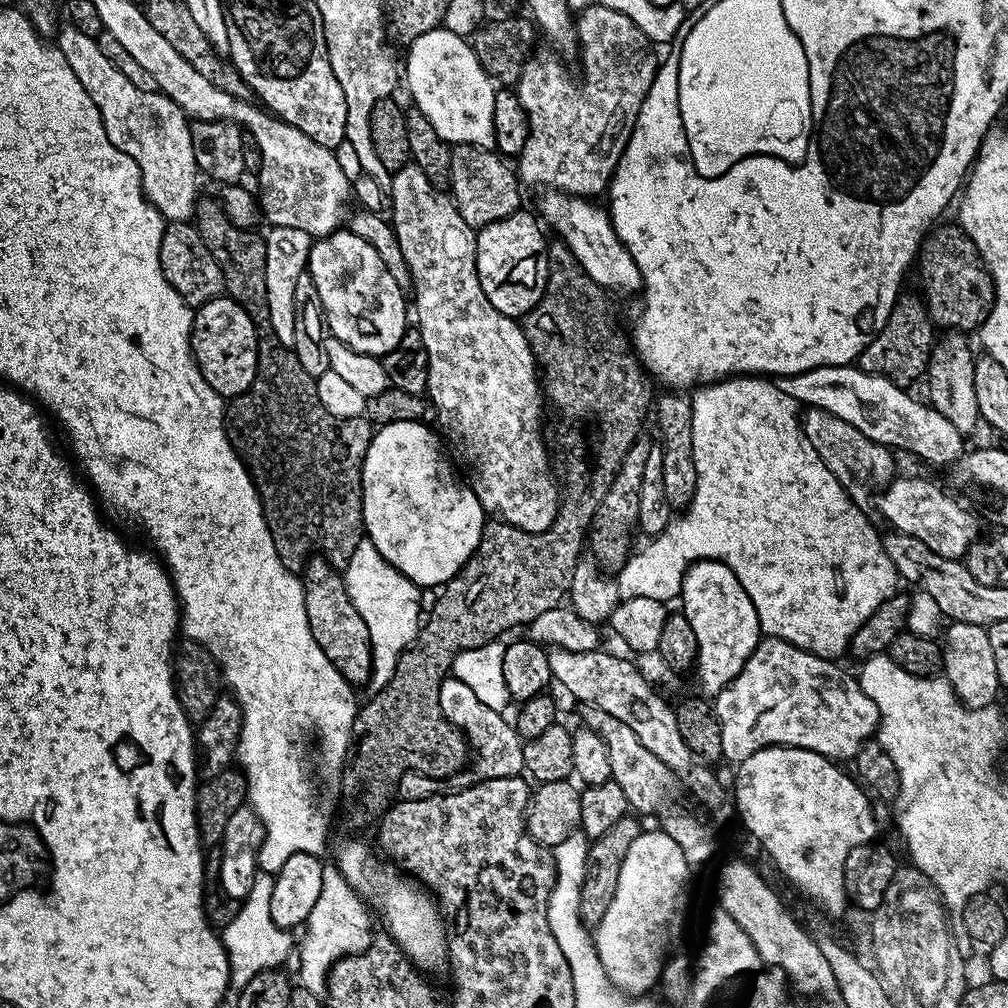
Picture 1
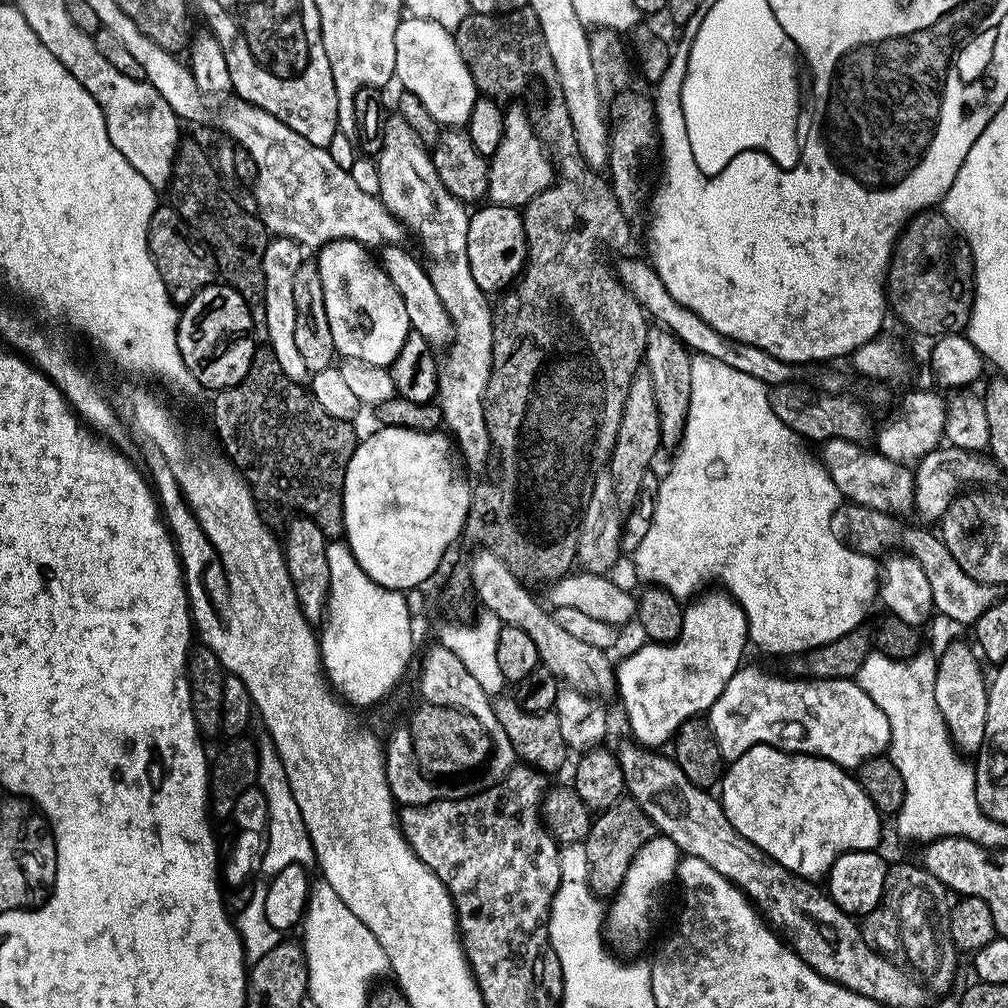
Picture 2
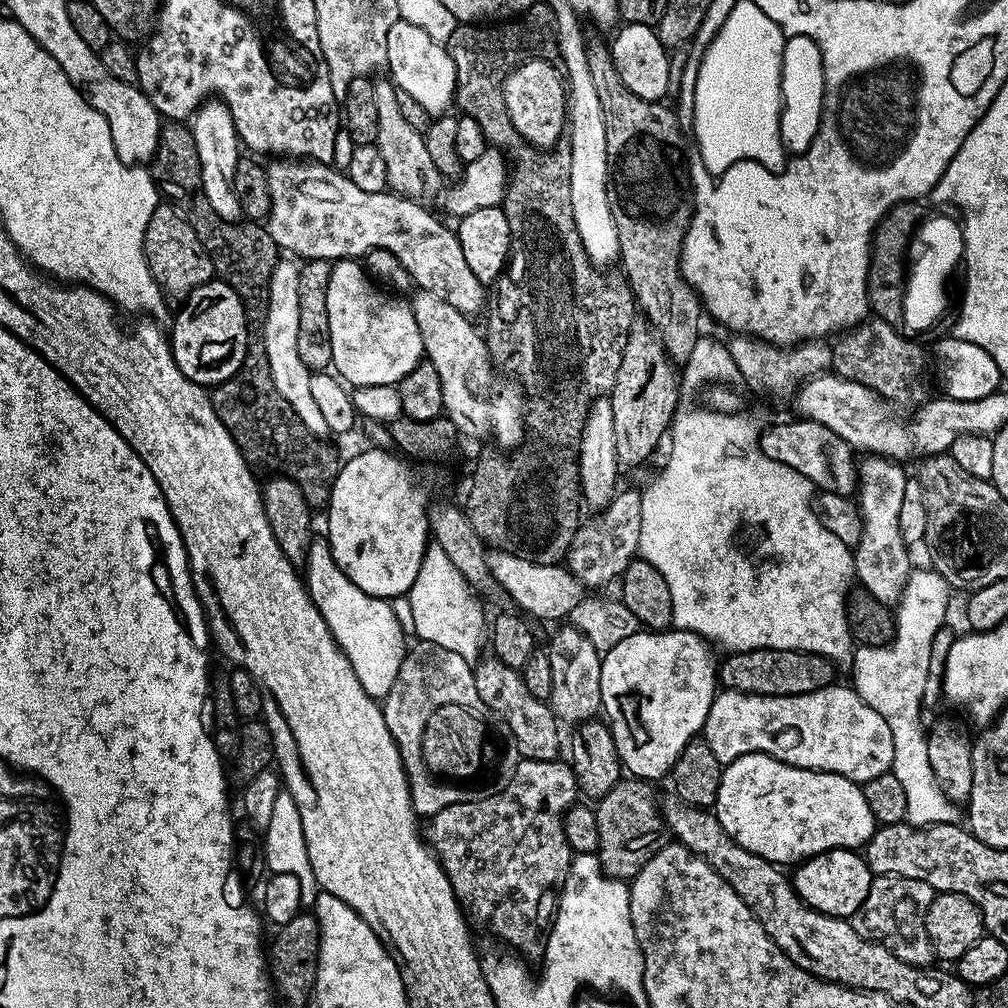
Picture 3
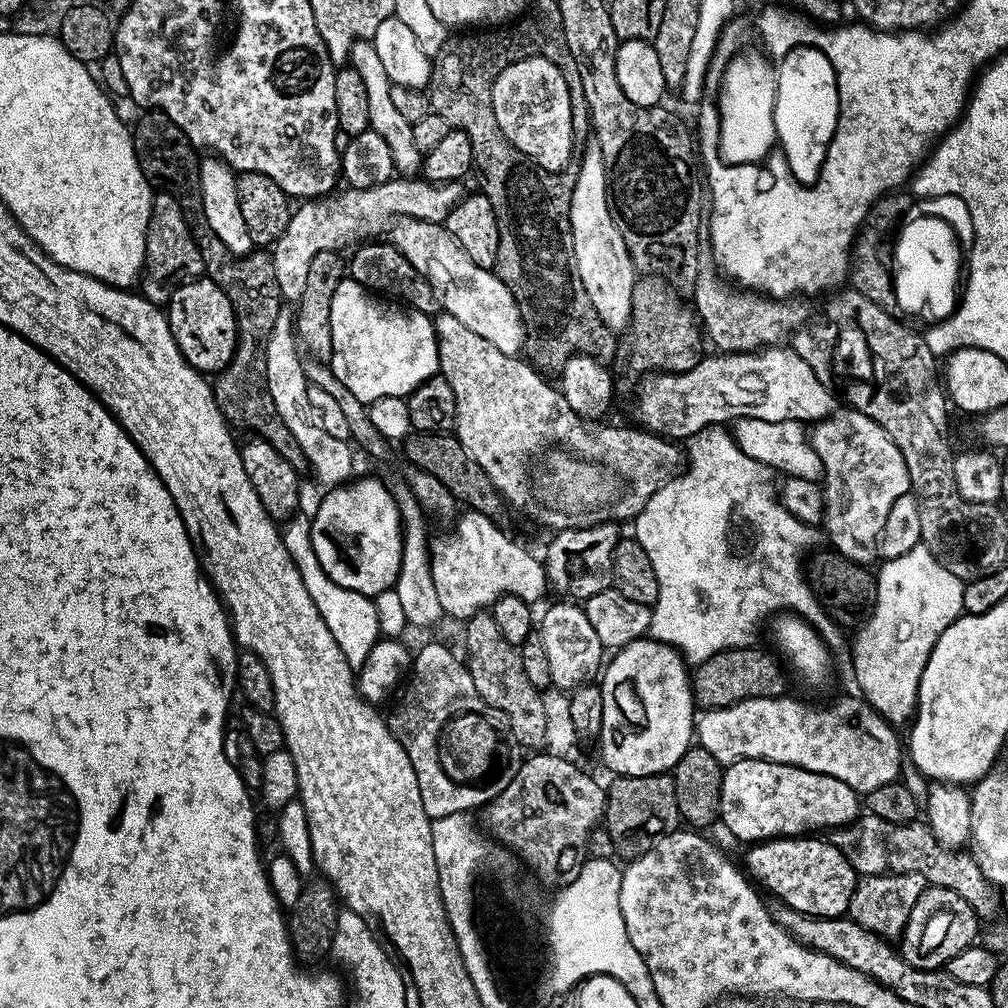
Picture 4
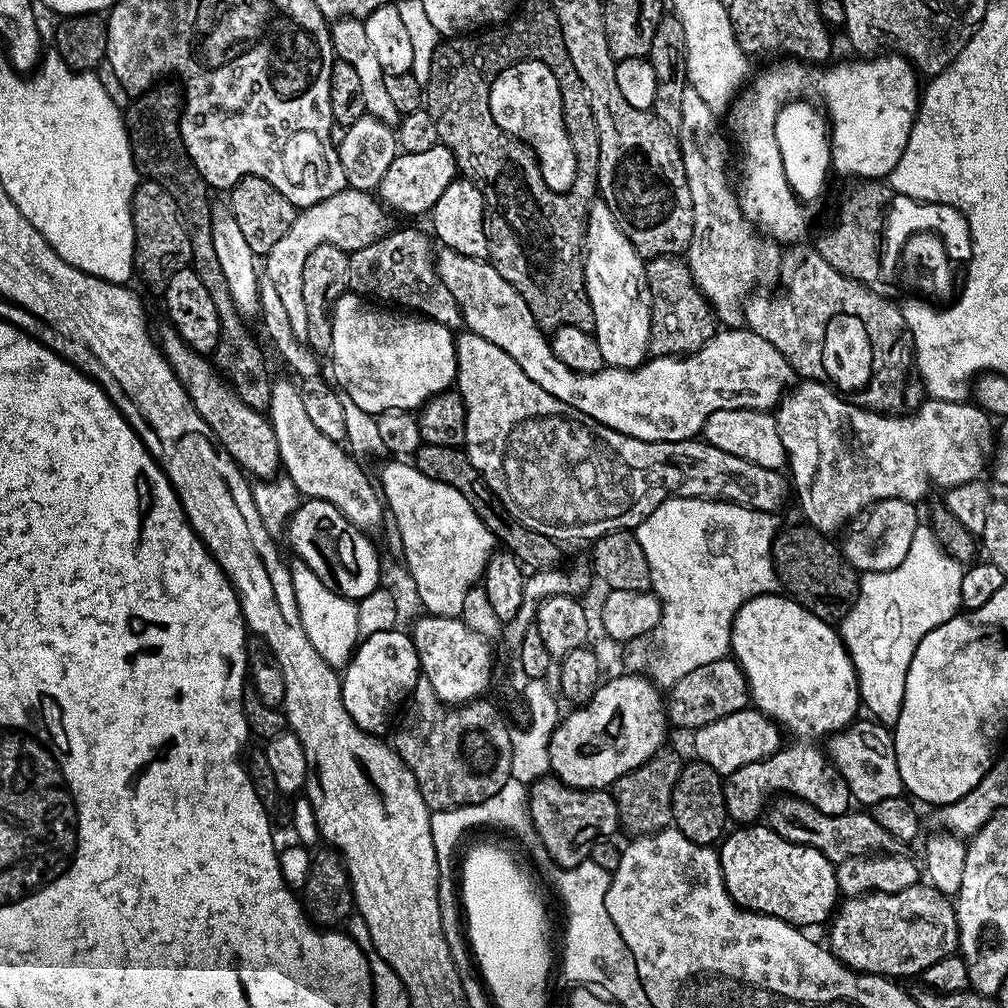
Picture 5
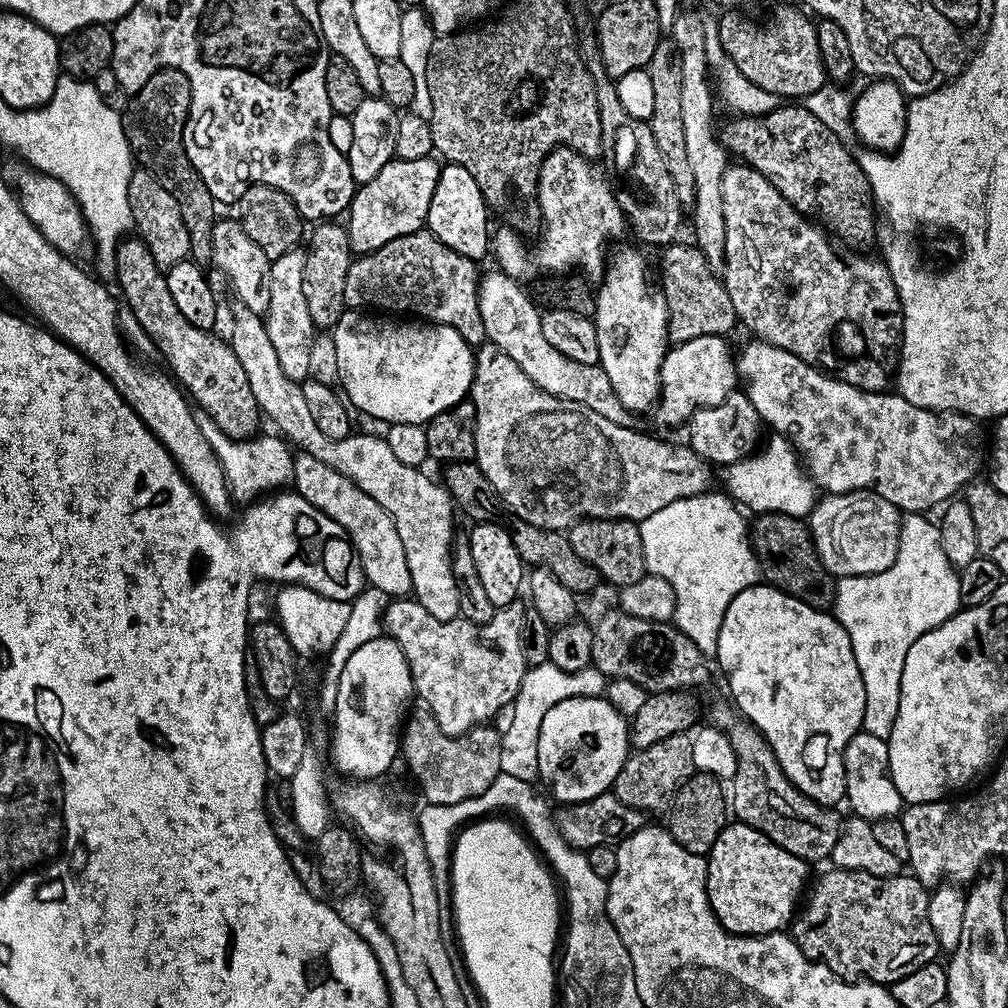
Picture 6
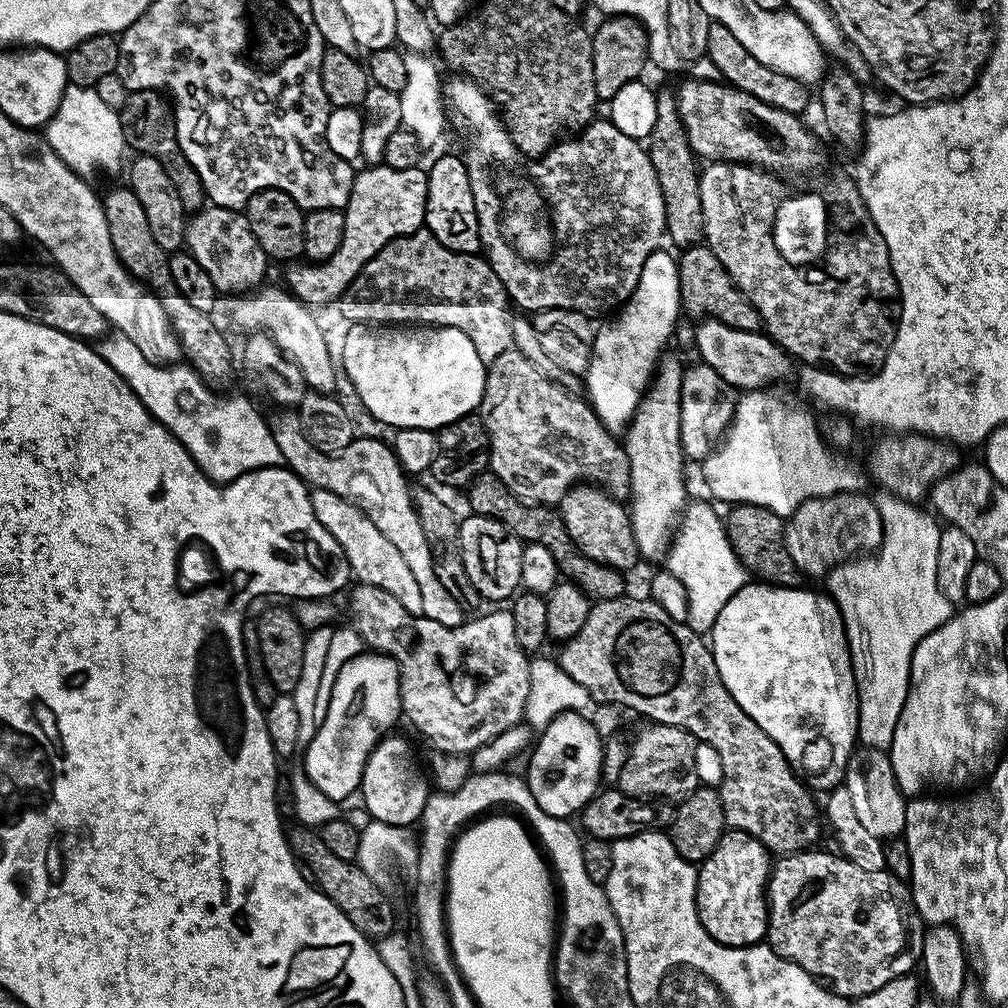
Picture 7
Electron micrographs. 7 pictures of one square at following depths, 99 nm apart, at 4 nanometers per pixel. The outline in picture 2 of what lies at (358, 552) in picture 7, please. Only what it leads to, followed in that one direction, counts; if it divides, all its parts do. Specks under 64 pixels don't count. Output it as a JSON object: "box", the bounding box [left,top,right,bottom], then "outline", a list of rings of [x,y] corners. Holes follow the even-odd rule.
{"box":[262,236,310,385],"outline":[[[277,236],[269,239],[266,246],[266,258],[262,258],[262,274],[266,274],[266,290],[264,305],[266,306],[266,326],[263,331],[268,335],[267,347],[271,348],[278,366],[282,366],[282,374],[295,384],[303,385],[310,373],[302,354],[298,354],[298,346],[294,343],[294,278],[298,266],[306,259],[306,252],[301,244],[288,237]]]}

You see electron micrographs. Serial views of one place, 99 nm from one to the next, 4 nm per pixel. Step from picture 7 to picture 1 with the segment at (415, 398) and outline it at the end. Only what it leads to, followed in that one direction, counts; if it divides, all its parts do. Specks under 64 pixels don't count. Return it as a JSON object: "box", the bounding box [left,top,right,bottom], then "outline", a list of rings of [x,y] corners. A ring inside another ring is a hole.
{"box":[306,230,410,358],"outline":[[[347,230],[319,237],[308,255],[306,271],[314,278],[314,286],[318,286],[326,328],[335,339],[355,352],[377,358],[402,342],[410,328],[410,308],[404,305],[405,289],[394,282],[390,270],[386,270],[382,258],[378,258],[378,250],[374,250],[370,242]]]}

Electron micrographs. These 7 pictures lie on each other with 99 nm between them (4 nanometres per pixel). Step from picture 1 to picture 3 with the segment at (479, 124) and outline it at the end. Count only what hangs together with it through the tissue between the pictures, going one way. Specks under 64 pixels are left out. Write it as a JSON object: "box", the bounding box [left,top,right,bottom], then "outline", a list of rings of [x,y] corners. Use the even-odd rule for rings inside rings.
{"box":[386,19,456,114],"outline":[[[398,19],[390,26],[390,38],[386,38],[388,54],[387,71],[397,89],[411,94],[426,111],[433,114],[444,114],[453,107],[456,99],[456,71],[452,56],[445,45],[434,42],[426,30],[410,26],[410,22]]]}

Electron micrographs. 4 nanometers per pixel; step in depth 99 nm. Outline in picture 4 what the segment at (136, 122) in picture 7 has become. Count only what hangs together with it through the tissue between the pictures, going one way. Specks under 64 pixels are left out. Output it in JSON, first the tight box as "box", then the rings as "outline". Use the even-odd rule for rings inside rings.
{"box":[131,110,306,470],"outline":[[[148,110],[131,129],[132,145],[136,147],[136,157],[140,163],[142,174],[153,189],[173,196],[182,210],[182,214],[192,227],[192,236],[204,259],[204,270],[207,279],[213,280],[230,298],[236,315],[236,349],[229,362],[214,376],[214,395],[216,406],[224,415],[229,425],[245,424],[249,433],[259,439],[270,442],[282,458],[286,458],[297,470],[305,467],[306,461],[294,434],[286,430],[286,422],[282,422],[282,414],[274,406],[274,398],[270,398],[270,386],[266,382],[266,346],[270,342],[270,334],[274,330],[274,322],[278,322],[278,314],[282,310],[282,297],[278,290],[278,278],[274,275],[274,262],[271,255],[264,250],[256,250],[246,256],[236,256],[226,246],[222,246],[222,238],[210,230],[210,222],[206,222],[202,190],[200,189],[200,161],[197,149],[188,143],[186,134],[176,125],[175,119],[165,112]]]}

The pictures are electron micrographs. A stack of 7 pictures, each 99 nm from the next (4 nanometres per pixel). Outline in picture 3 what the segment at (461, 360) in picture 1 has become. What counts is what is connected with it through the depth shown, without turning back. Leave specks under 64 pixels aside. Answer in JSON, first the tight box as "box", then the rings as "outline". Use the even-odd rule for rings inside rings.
{"box":[374,79,442,202],"outline":[[[391,79],[376,80],[374,94],[378,102],[378,138],[375,145],[378,150],[382,150],[382,159],[386,162],[388,188],[408,200],[424,202],[427,201],[427,196],[441,191],[442,177],[438,166],[434,166],[430,154],[426,151],[424,132],[406,122],[406,118],[402,118],[402,110],[398,110],[397,91]]]}

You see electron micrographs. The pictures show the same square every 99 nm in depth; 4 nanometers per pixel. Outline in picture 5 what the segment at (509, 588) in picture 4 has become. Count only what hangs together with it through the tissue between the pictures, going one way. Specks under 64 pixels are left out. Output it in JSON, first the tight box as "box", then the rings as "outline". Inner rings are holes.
{"box":[378,458,498,618],"outline":[[[396,458],[393,464],[384,464],[380,468],[378,488],[382,493],[387,511],[396,519],[396,528],[400,531],[400,544],[404,547],[404,560],[408,563],[408,572],[412,575],[412,584],[416,587],[416,596],[424,607],[425,613],[433,616],[450,616],[459,618],[462,614],[462,602],[466,594],[481,583],[484,570],[488,567],[498,548],[498,541],[492,532],[474,514],[474,506],[446,482],[434,482],[416,469],[415,463]]]}

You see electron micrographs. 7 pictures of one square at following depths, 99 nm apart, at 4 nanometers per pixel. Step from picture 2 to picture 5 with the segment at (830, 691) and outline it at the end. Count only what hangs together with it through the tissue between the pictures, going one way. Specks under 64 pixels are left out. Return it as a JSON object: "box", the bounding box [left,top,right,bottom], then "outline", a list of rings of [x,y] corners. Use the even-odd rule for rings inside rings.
{"box":[692,706,904,806],"outline":[[[749,706],[743,712],[735,712],[726,718],[718,718],[718,722],[710,722],[706,726],[695,729],[692,748],[695,759],[719,772],[721,777],[728,777],[742,766],[766,760],[782,747],[781,729],[777,727],[763,711]],[[875,719],[860,720],[849,723],[847,728],[831,733],[826,752],[842,778],[848,783],[853,801],[870,806],[874,802],[882,802],[882,798],[894,798],[901,795],[904,783],[898,774],[896,751],[892,741],[892,732]]]}

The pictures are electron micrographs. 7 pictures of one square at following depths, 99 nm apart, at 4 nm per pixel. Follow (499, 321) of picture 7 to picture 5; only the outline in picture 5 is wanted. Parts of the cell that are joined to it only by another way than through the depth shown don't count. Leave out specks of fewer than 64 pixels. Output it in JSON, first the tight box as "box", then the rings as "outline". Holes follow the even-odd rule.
{"box":[348,228,462,330],"outline":[[[400,228],[397,232],[395,229],[389,231],[387,236],[370,242],[370,246],[362,246],[362,250],[351,253],[348,257],[348,286],[357,296],[384,306],[399,306],[409,313],[419,314],[456,330],[462,324],[460,307],[454,294],[446,290],[446,282],[442,282],[440,271],[436,269],[434,248],[432,252],[433,241],[425,232],[416,228]]]}

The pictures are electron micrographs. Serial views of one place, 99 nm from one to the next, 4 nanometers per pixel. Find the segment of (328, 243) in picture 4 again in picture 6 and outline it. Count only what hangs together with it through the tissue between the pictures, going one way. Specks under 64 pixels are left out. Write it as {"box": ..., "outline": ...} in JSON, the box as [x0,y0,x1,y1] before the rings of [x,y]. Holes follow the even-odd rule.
{"box":[266,250,313,383],"outline":[[[293,250],[282,254],[282,258],[272,261],[270,270],[270,306],[266,315],[268,333],[274,345],[278,362],[283,373],[296,383],[308,379],[310,351],[313,340],[308,340],[308,320],[310,309],[306,307],[306,294],[302,294],[302,270],[304,269],[304,252]]]}

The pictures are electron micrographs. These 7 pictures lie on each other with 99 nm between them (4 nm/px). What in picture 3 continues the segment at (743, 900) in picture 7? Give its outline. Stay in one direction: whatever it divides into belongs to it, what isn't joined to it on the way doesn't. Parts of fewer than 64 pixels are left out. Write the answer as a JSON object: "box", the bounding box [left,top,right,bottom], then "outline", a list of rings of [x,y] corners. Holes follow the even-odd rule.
{"box":[791,848,874,918],"outline":[[[835,848],[817,856],[811,856],[793,872],[796,873],[791,873],[792,885],[796,888],[796,893],[810,907],[827,916],[841,918],[852,917],[864,905],[874,879],[874,873],[869,870],[863,855],[850,848]]]}

